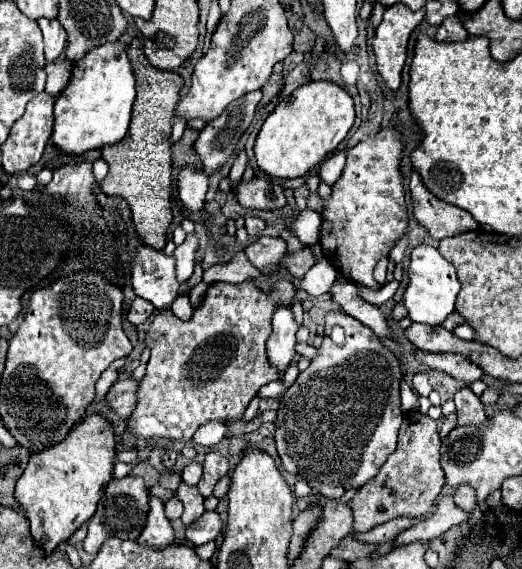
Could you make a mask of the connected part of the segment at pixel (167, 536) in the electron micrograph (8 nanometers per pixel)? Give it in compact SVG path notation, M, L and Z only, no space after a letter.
M151 496L149 504L151 504L151 508L149 508L147 524L145 524L143 532L141 532L141 536L137 538L137 542L141 546L147 546L147 548L167 548L175 540L171 522L165 516L163 504L155 496Z

